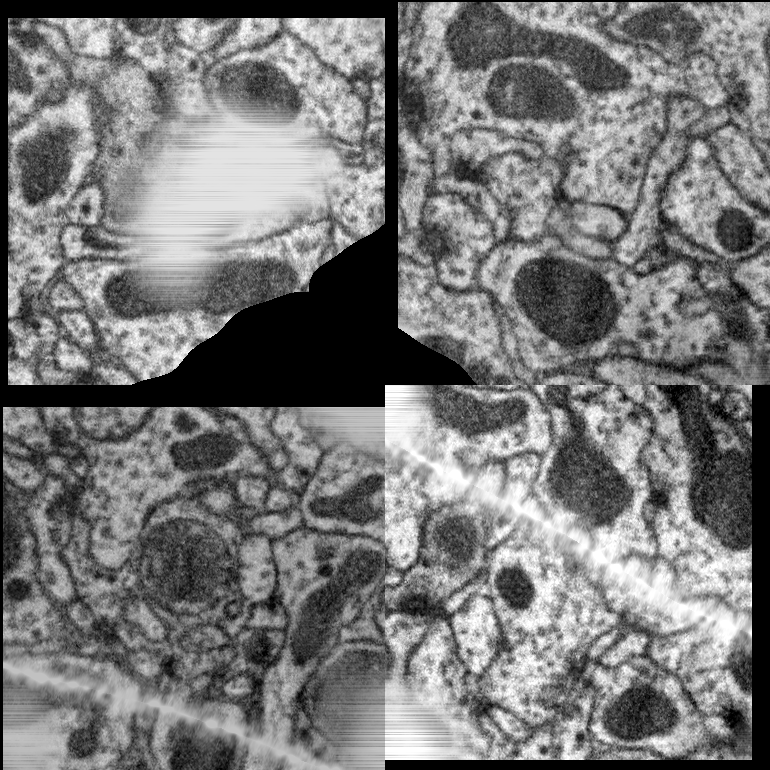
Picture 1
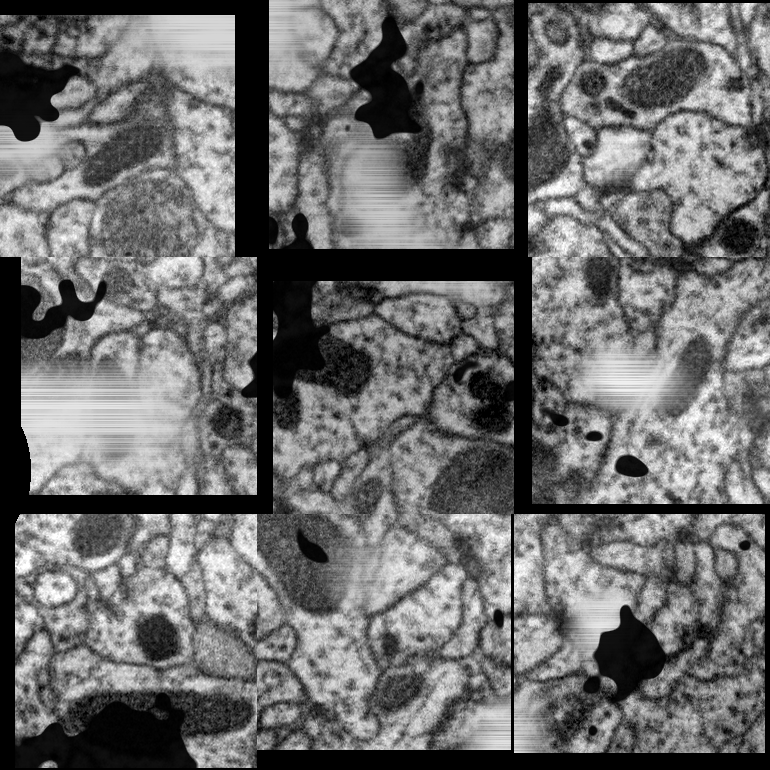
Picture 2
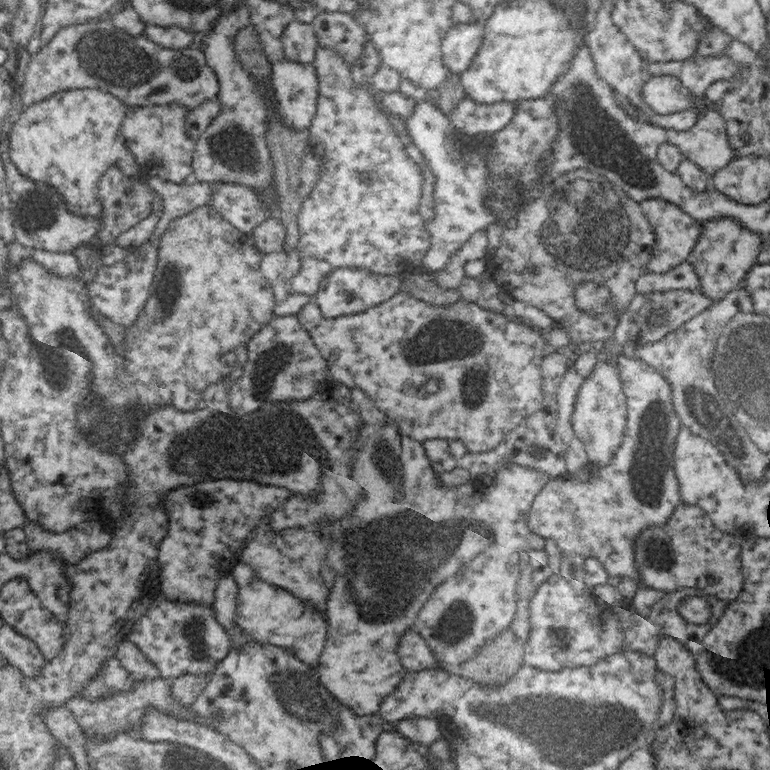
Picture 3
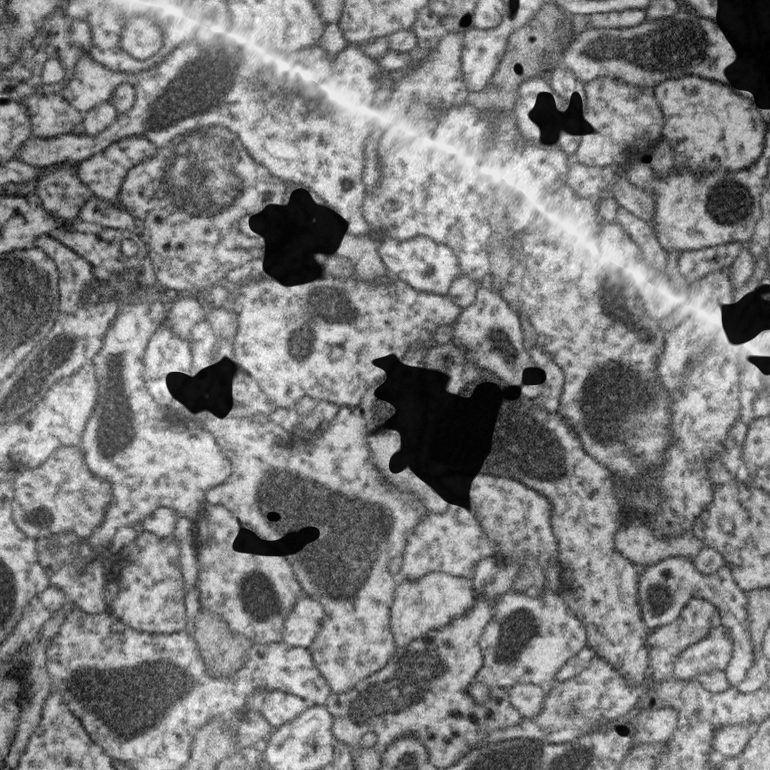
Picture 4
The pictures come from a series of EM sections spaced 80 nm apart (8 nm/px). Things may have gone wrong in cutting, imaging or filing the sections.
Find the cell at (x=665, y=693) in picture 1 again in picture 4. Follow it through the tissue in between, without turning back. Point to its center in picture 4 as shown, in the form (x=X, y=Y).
(x=491, y=333)

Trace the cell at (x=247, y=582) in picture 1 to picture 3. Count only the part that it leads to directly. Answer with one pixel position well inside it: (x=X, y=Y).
(x=676, y=234)

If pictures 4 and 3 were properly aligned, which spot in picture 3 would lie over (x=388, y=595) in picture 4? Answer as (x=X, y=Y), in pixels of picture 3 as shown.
(x=328, y=610)

